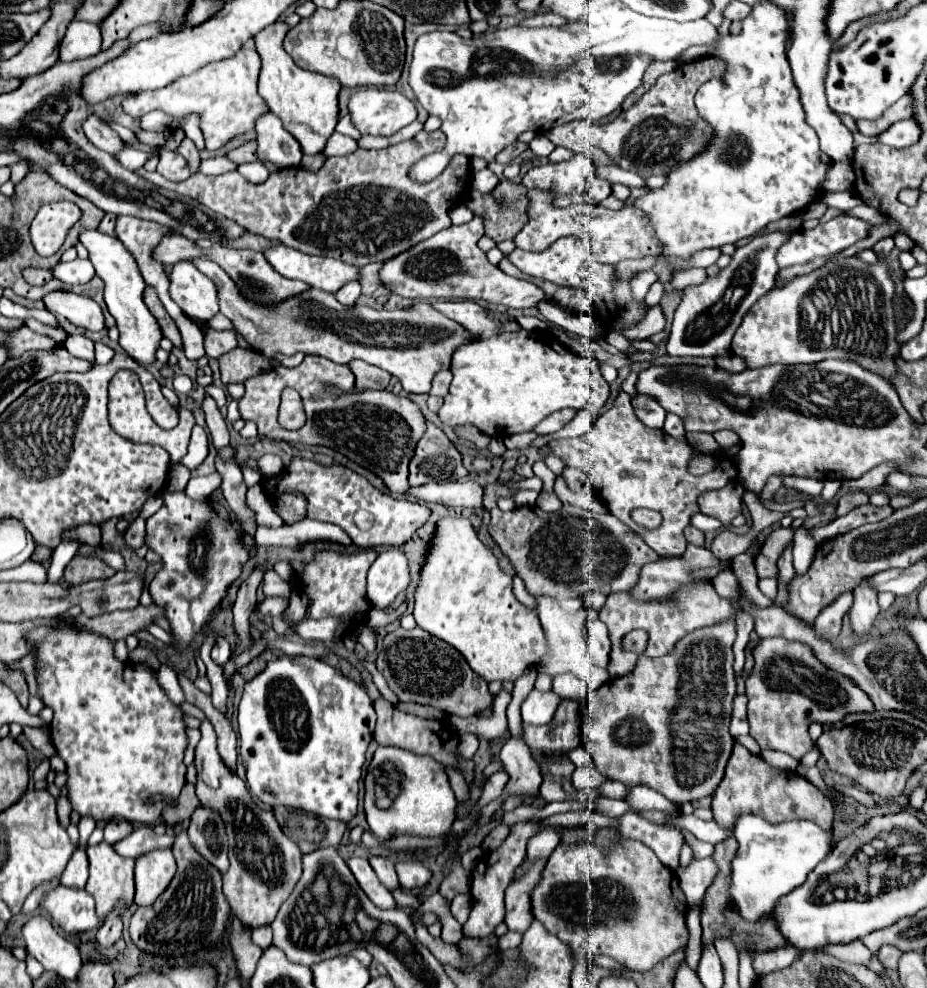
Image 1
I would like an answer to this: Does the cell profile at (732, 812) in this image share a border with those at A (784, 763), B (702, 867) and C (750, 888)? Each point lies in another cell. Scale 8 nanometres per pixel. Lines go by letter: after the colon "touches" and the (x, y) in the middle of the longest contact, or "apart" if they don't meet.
A: touches (773, 766)
B: apart
C: touches (782, 821)

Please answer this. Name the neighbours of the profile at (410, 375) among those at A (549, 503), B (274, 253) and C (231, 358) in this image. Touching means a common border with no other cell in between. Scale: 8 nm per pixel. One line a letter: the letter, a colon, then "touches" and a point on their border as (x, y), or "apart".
A: apart
B: touches (321, 289)
C: touches (260, 353)

